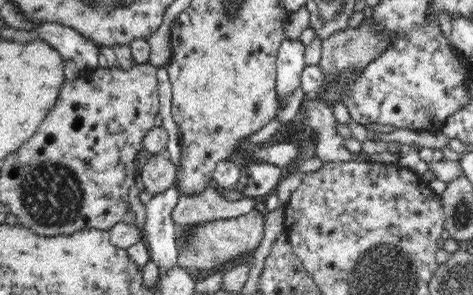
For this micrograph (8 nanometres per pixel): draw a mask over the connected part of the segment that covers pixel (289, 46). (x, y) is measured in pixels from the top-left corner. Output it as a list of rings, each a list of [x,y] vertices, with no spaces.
[[[284,40],[276,60],[277,106],[283,108],[288,98],[300,87],[305,64],[305,46],[301,41]]]

